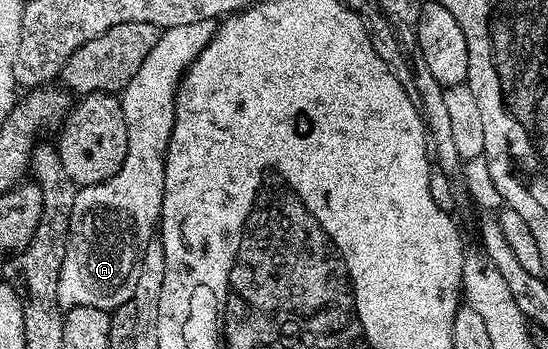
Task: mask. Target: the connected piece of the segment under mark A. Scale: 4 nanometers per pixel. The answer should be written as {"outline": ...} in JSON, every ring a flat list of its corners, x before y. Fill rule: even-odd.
{"outline":[[214,19,166,28,149,57,141,61,141,69,133,73,123,88,121,102,129,133,125,161,109,181,76,190,67,226,67,248,57,281,60,308,93,305,93,309,112,312,131,302,143,250,156,234,159,212,163,210,165,161,175,120,175,94,184,71,209,45,216,30]]}

